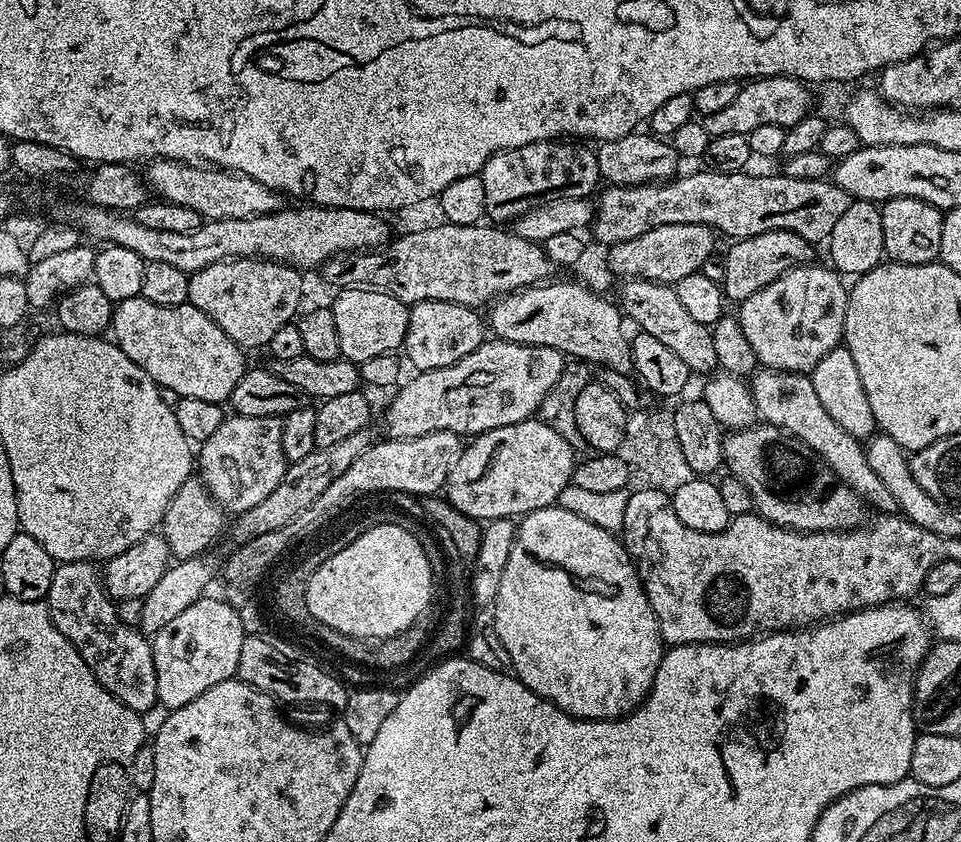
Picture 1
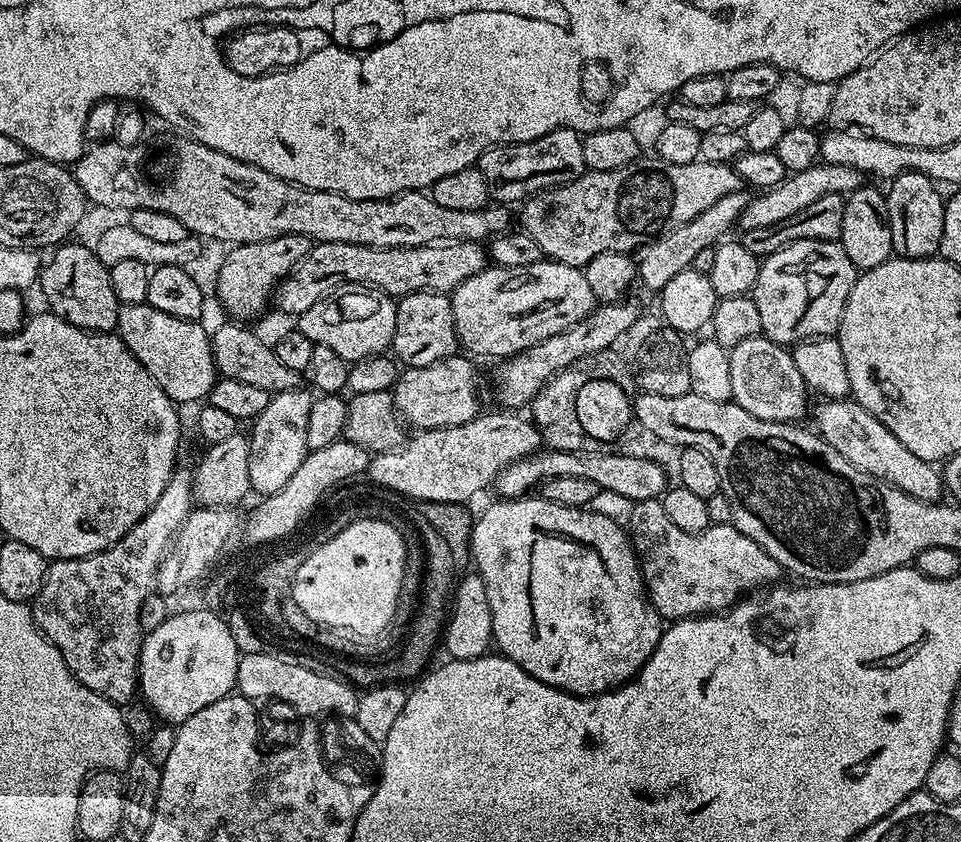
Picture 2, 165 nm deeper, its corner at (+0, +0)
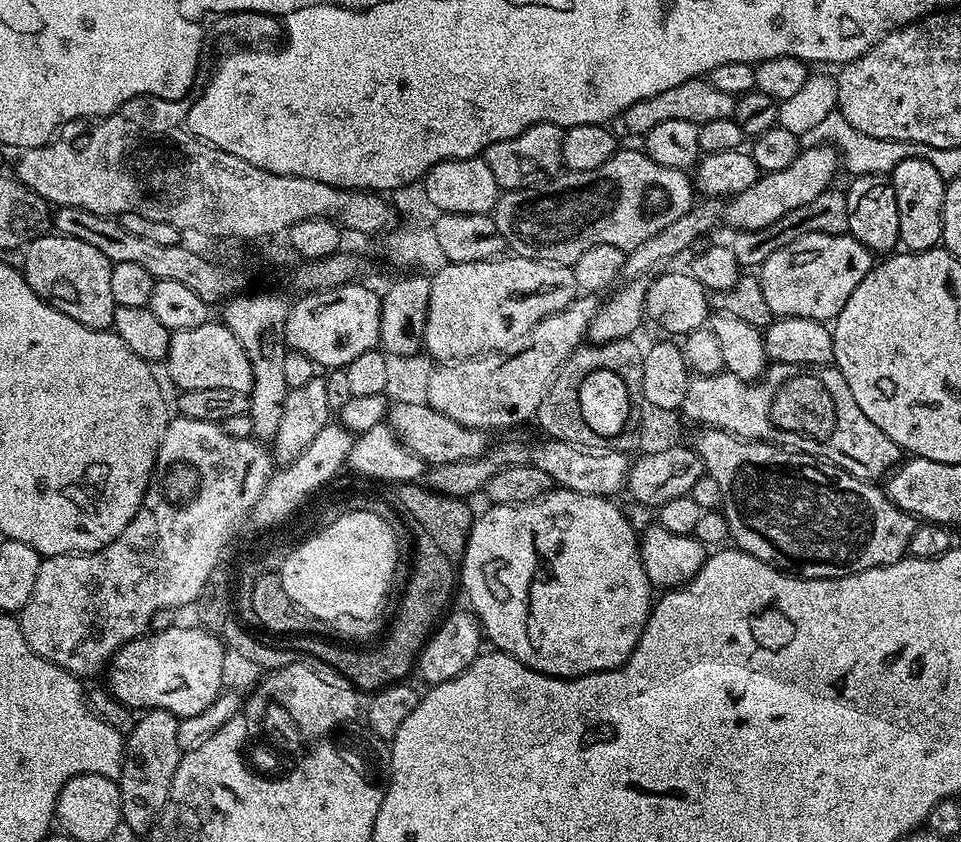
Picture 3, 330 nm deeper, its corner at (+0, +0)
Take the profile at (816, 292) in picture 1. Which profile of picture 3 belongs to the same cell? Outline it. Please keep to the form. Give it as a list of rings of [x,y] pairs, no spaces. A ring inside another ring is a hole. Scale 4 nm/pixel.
[[[806,234],[782,246],[782,250],[774,250],[774,254],[759,265],[758,275],[773,317],[793,316],[832,322],[842,306],[846,306],[846,298],[858,290],[858,282],[866,278],[873,266],[873,252],[852,236]]]

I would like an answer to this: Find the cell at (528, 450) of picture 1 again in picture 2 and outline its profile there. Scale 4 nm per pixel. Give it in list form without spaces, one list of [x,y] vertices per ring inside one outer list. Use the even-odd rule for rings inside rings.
[[[541,450],[535,456],[528,456],[525,460],[514,462],[500,471],[498,489],[504,498],[524,498],[531,490],[539,489],[545,480],[573,476],[574,478],[590,478],[590,482],[598,482],[600,489],[614,490],[617,494],[626,494],[631,500],[654,500],[663,497],[669,487],[669,473],[656,462],[646,461],[643,458],[632,458],[619,451],[600,450],[592,452],[585,450],[579,452],[557,452]]]

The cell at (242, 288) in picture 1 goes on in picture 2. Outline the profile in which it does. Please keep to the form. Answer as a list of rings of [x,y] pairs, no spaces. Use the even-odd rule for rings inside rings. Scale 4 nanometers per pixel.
[[[286,234],[285,236],[279,236],[278,238],[270,238],[266,242],[254,242],[253,244],[237,244],[235,246],[229,247],[228,257],[220,264],[220,269],[216,272],[216,296],[220,299],[220,304],[229,312],[229,317],[235,318],[240,322],[252,322],[255,316],[260,316],[264,311],[267,310],[268,304],[270,308],[270,301],[273,299],[274,293],[277,288],[280,286],[280,281],[285,280],[286,277],[290,274],[290,270],[294,270],[294,266],[298,266],[298,262],[302,262],[302,258],[306,258],[306,254],[310,254],[310,250],[314,247],[313,240],[308,236],[303,236],[302,234]]]

